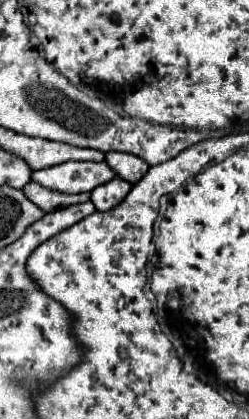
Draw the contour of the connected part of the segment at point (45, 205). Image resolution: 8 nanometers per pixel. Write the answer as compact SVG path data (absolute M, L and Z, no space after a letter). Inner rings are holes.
M30 181L24 189L26 197L36 203L42 211L50 213L50 211L56 211L60 207L70 207L70 205L76 205L76 203L84 203L90 199L90 193L78 193L78 195L68 195L68 193L60 193L60 191L52 191L52 189L46 189L34 181Z

